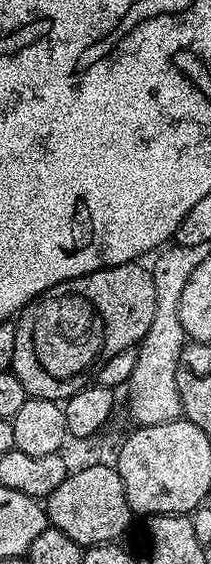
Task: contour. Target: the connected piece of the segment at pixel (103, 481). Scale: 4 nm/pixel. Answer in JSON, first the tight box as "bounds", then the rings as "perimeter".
{"bounds":[43,464,135,546],"perimeter":[[[112,464],[88,466],[87,469],[70,472],[66,480],[55,486],[43,507],[48,523],[63,530],[67,538],[82,546],[120,541],[120,536],[130,531],[129,519],[135,516],[129,509],[123,478],[119,478]]]}

